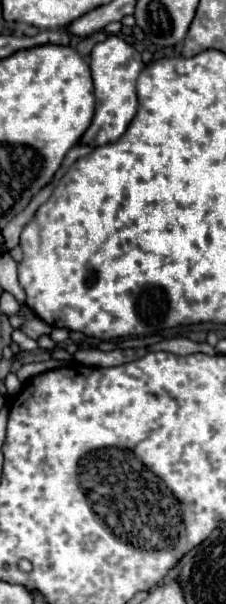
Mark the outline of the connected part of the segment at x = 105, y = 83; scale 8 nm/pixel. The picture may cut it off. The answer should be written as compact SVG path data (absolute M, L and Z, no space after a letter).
M110 35L106 41L96 43L90 53L90 71L94 79L94 95L96 95L96 111L90 127L80 137L80 145L106 145L112 141L118 141L120 135L126 131L128 123L136 115L138 99L136 99L136 79L140 71L144 69L144 63L140 59L140 53L122 41L116 35Z

